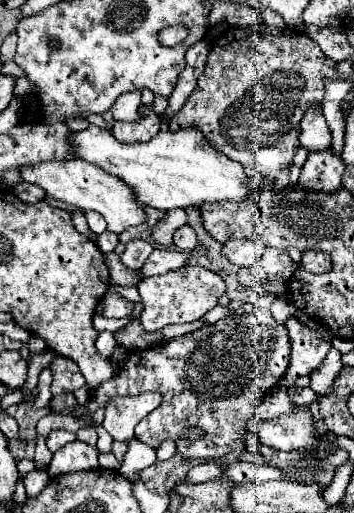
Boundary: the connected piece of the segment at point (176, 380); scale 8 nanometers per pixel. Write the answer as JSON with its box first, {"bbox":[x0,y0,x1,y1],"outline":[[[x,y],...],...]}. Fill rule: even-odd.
{"bbox":[86,309,290,459],"outline":[[[254,309],[252,313],[228,315],[214,325],[174,337],[144,351],[130,351],[122,371],[110,381],[102,383],[86,407],[90,413],[94,413],[96,409],[104,407],[104,401],[108,401],[112,395],[140,395],[146,391],[158,391],[162,395],[162,403],[136,425],[136,437],[154,449],[158,449],[162,441],[172,439],[184,459],[220,459],[246,449],[244,423],[254,417],[264,393],[282,379],[288,365],[290,337],[286,335],[286,325],[278,323],[270,311]],[[184,429],[200,429],[202,435],[198,439],[184,439]]]}

